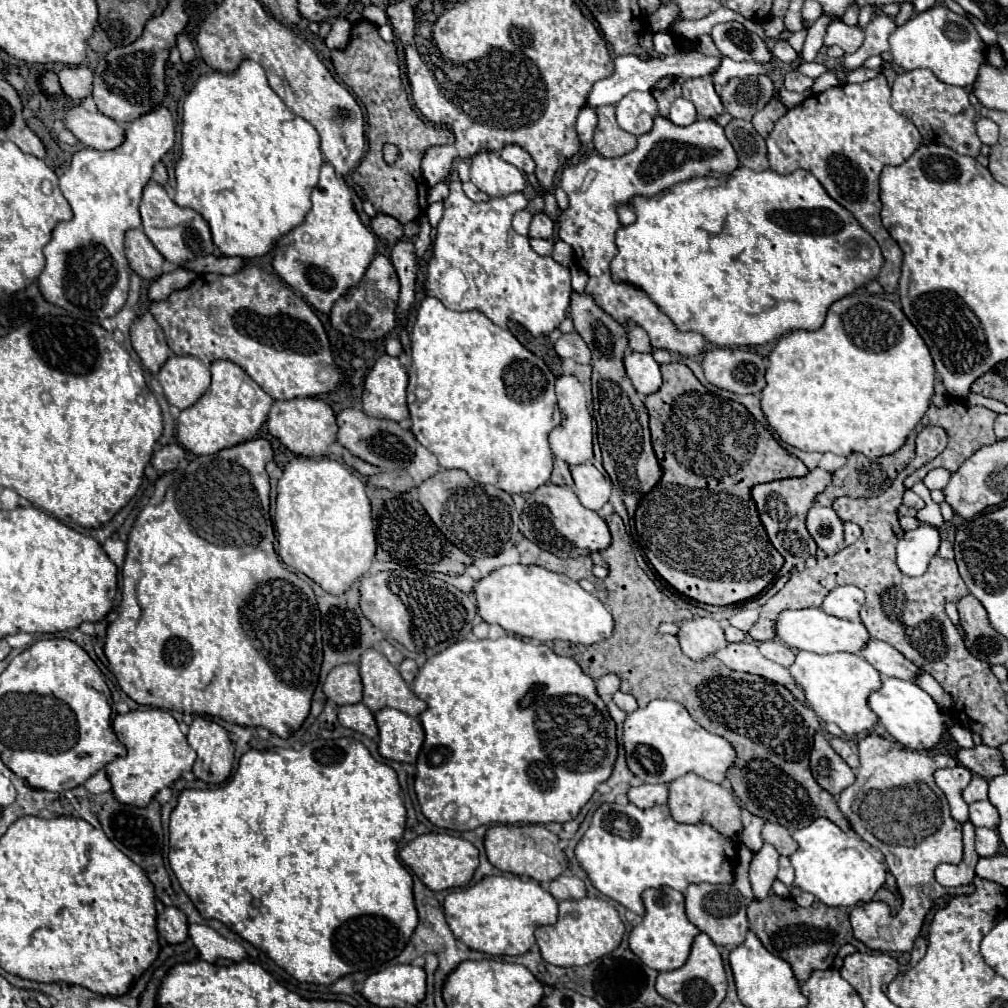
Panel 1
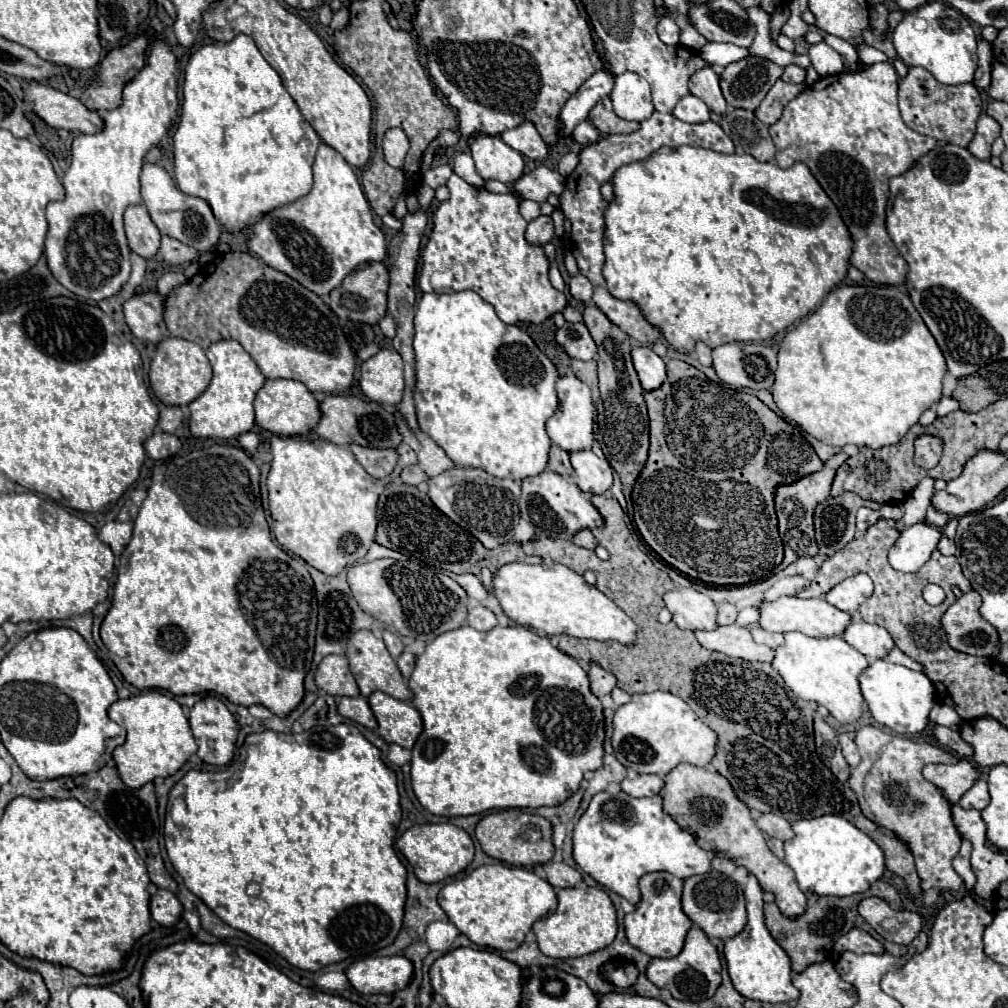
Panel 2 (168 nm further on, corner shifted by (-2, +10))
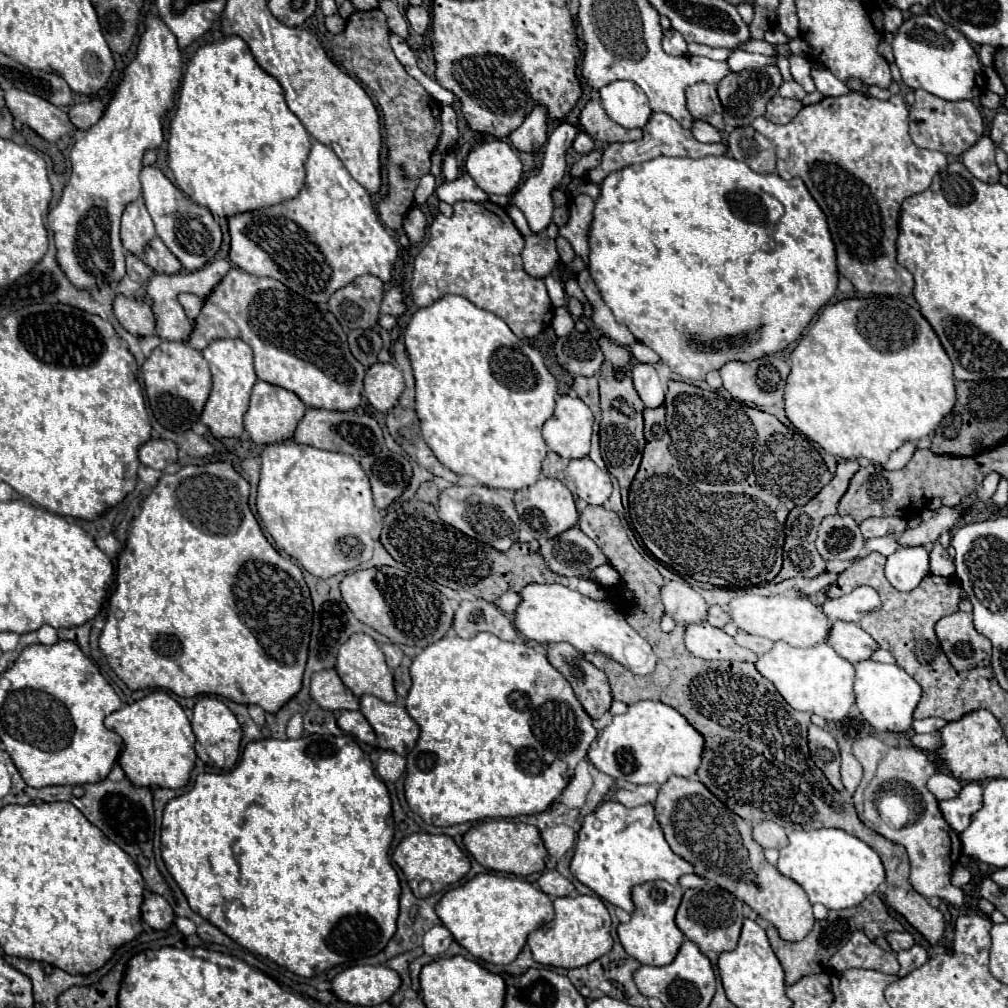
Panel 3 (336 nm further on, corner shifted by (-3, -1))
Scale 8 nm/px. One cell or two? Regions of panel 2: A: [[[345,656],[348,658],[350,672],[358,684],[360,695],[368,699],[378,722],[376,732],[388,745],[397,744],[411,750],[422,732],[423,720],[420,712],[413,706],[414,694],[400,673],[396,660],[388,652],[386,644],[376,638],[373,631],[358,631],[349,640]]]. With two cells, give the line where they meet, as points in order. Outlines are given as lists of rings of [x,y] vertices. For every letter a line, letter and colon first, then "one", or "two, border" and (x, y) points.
A: two, border (367, 698), (374, 691), (378, 690), (411, 703)

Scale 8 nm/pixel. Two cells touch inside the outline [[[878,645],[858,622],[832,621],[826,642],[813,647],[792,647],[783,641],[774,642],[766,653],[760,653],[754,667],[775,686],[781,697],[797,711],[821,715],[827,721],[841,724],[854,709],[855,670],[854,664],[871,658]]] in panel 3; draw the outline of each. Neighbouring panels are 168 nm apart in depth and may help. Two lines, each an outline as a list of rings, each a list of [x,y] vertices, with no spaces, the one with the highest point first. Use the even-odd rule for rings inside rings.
[[[840,620],[830,622],[826,643],[833,647],[841,658],[854,664],[871,658],[875,649],[878,649],[875,639],[865,633],[858,622]]]
[[[783,641],[774,642],[769,651],[758,654],[754,667],[797,711],[812,714],[815,718],[821,715],[827,721],[841,724],[854,709],[854,663],[841,658],[826,642],[806,648],[792,647]]]

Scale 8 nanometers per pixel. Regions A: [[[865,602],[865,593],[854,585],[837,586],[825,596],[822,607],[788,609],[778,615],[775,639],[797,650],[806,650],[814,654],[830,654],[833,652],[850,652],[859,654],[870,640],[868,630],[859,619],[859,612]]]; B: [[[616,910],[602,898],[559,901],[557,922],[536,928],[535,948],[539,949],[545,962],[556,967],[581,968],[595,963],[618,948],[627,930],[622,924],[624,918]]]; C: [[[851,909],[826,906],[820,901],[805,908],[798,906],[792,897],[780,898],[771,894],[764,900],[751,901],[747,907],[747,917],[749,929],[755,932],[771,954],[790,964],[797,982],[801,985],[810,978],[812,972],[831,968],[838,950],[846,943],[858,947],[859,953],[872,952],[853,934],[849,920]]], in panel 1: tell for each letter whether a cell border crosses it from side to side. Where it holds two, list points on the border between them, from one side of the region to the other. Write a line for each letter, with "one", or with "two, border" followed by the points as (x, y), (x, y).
A: two, border (821, 609), (840, 618), (851, 621), (859, 620)
B: one
C: one

